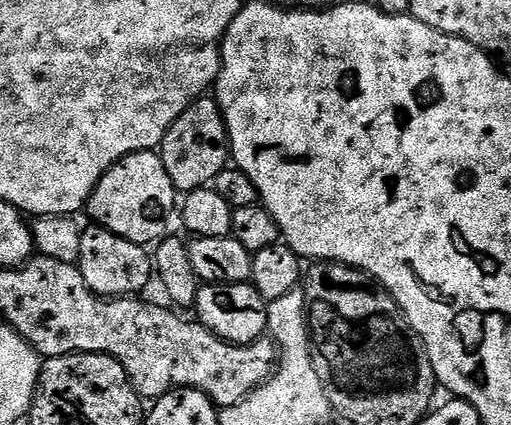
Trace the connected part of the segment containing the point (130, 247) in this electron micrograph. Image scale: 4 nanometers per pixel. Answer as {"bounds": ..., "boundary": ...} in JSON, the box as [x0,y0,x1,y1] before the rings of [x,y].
{"bounds":[79,225,154,297],"boundary":[[[88,225],[80,232],[80,261],[79,269],[82,273],[82,281],[95,295],[105,297],[132,297],[151,280],[154,268],[149,252],[141,244],[134,241],[126,241],[114,233],[110,233],[104,227]]]}

